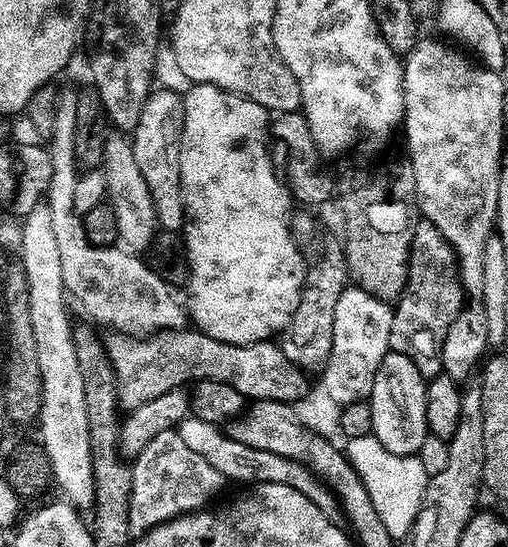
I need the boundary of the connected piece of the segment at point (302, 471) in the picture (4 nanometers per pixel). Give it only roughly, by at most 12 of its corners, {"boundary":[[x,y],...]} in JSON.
{"boundary":[[192,415],[179,439],[230,482],[283,483],[338,516],[305,465],[231,439]]}

